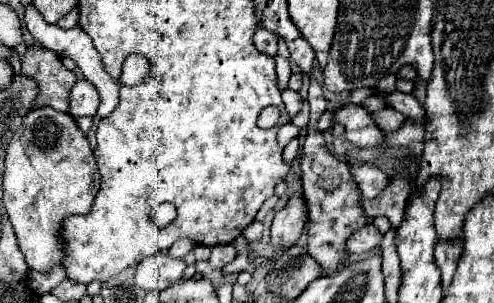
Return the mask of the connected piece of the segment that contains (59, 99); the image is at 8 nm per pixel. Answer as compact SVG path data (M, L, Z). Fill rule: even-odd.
M30 46L22 60L22 74L36 80L38 96L32 108L50 106L60 112L68 112L70 90L76 82L76 74L66 70L52 50Z

